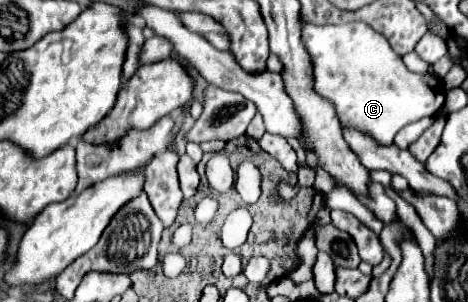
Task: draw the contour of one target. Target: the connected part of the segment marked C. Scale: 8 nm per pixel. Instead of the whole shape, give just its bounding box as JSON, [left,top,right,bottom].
[301,23,443,145]

